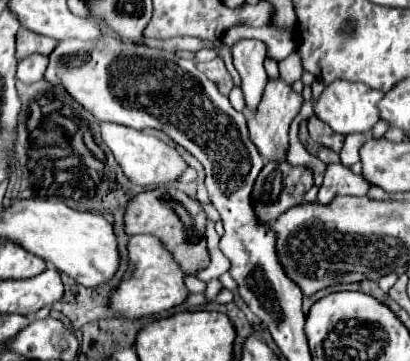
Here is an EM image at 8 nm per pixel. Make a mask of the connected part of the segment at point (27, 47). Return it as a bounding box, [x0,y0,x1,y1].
[18,28,58,60]

